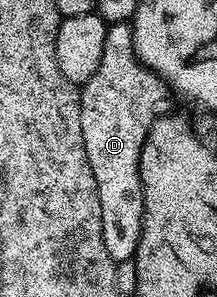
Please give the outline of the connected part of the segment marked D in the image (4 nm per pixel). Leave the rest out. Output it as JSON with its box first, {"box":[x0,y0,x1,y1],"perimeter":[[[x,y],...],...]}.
{"box":[80,23,170,262],"perimeter":[[[131,23],[109,24],[106,34],[106,46],[102,46],[102,62],[98,62],[98,70],[90,74],[90,78],[80,88],[80,117],[82,118],[82,138],[86,146],[86,158],[90,162],[90,170],[94,170],[94,182],[98,186],[98,202],[102,206],[102,238],[106,241],[106,251],[110,258],[117,262],[121,260],[132,260],[138,250],[138,238],[142,234],[142,218],[144,217],[144,191],[142,190],[142,178],[140,177],[140,155],[142,146],[154,126],[154,122],[159,120],[162,115],[160,107],[164,104],[164,99],[170,96],[170,89],[161,80],[158,74],[154,74],[136,56],[134,50],[134,38],[132,37]]]}

